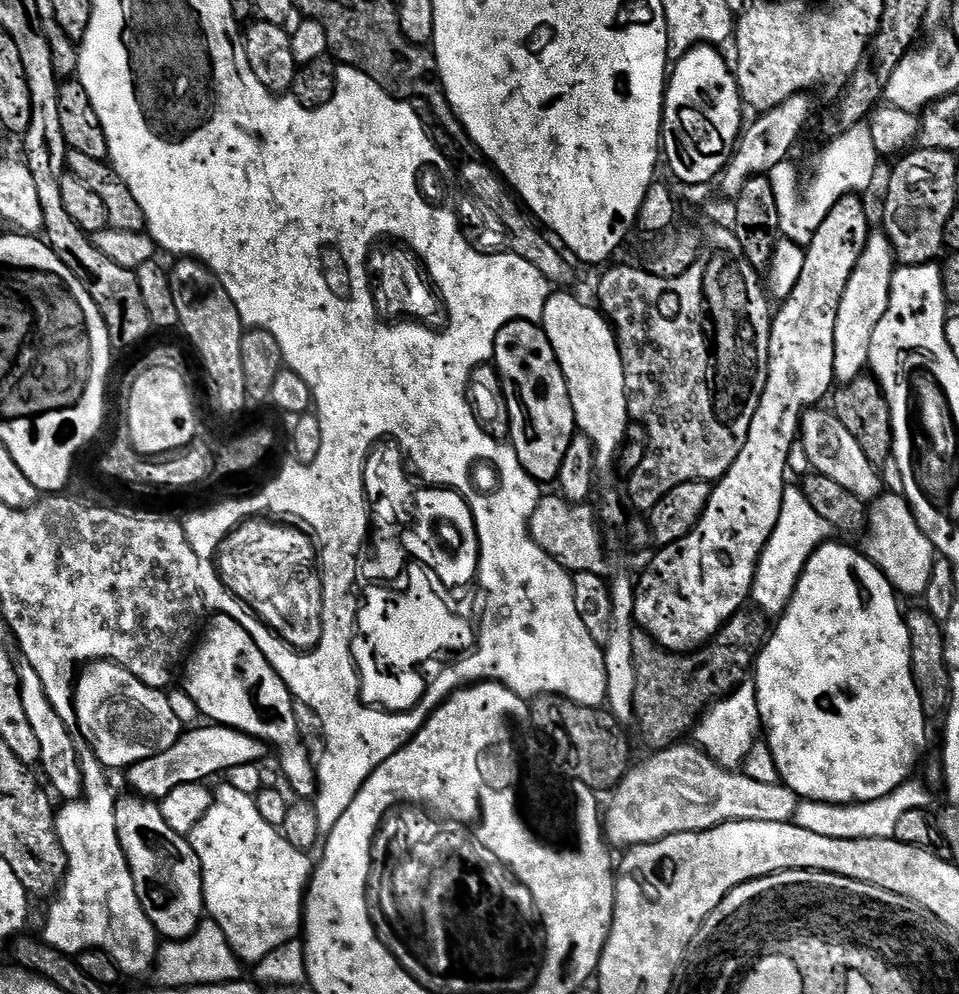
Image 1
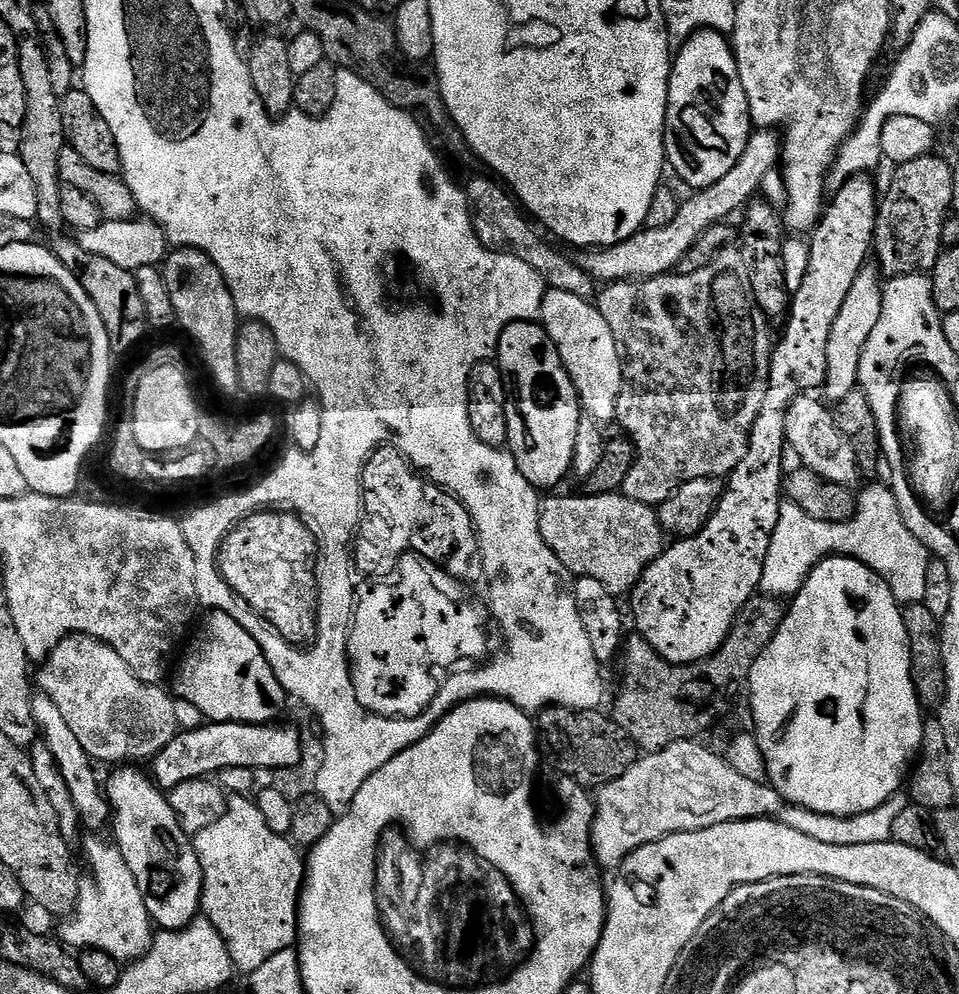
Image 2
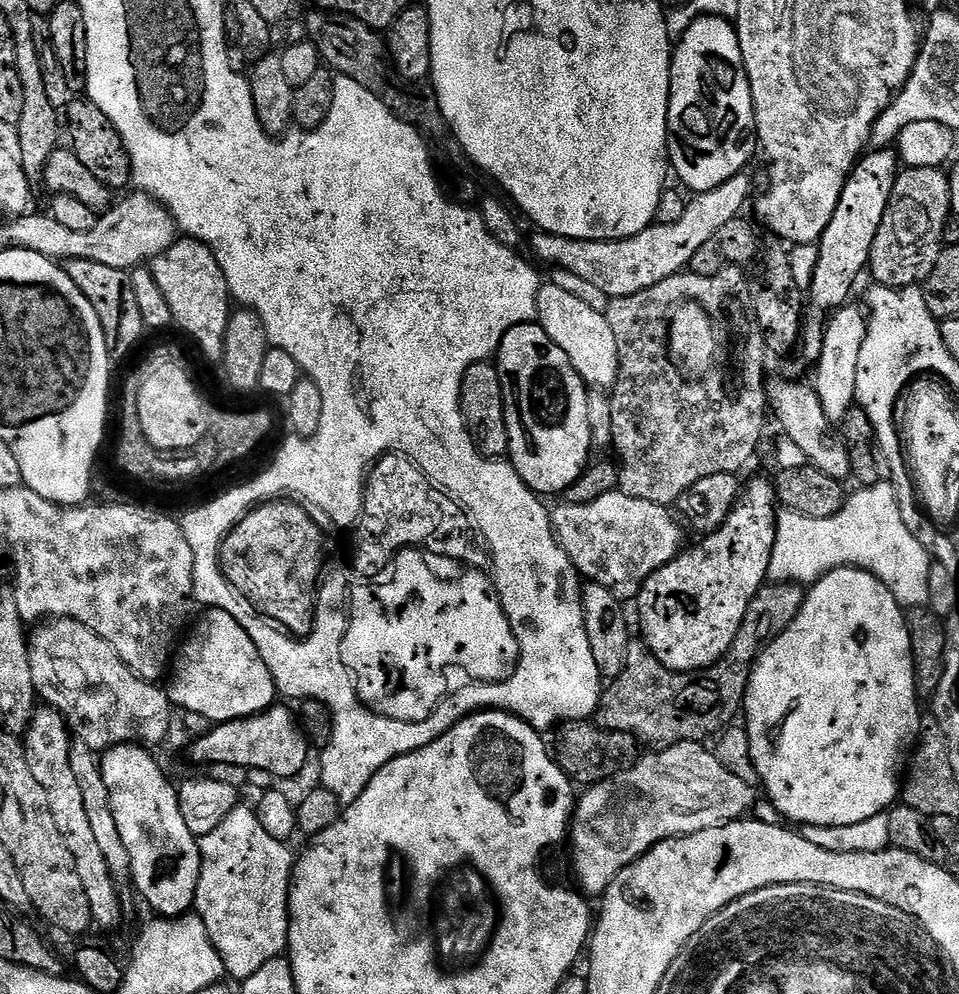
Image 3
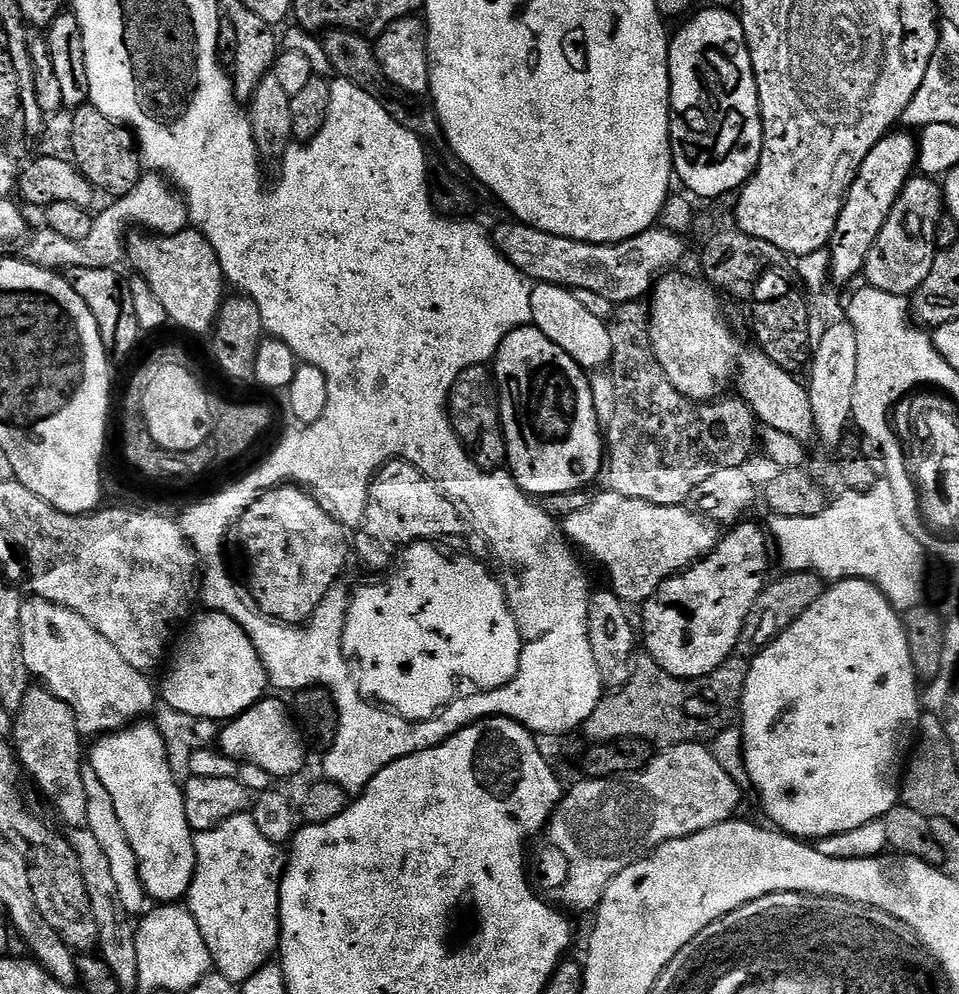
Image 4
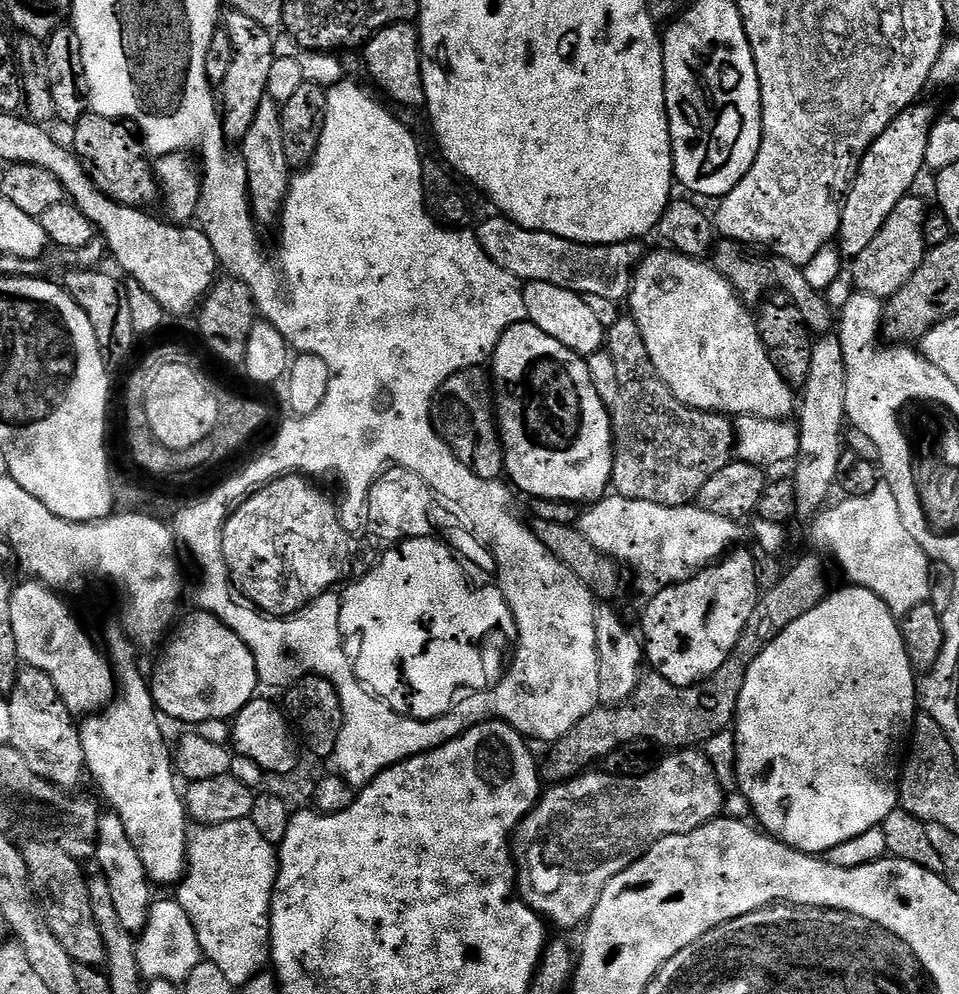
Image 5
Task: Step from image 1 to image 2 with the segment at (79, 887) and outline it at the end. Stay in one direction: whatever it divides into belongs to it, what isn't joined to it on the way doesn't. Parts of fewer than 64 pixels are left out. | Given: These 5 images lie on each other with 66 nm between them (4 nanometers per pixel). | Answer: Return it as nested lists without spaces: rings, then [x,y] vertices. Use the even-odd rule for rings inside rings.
[[[88,840],[84,844],[84,856],[92,877],[81,879],[80,897],[76,900],[76,911],[63,921],[59,939],[69,949],[97,948],[121,962],[139,960],[148,953],[152,944],[154,925],[148,917],[146,902],[126,858],[122,858],[115,843],[103,844],[100,840]]]

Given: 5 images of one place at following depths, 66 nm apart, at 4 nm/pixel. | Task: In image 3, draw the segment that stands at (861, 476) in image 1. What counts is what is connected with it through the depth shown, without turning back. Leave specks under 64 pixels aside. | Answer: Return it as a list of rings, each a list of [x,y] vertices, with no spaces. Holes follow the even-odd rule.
[[[769,379],[766,384],[766,404],[771,415],[773,412],[780,423],[779,431],[790,438],[793,449],[797,453],[800,451],[811,467],[822,470],[822,474],[830,474],[830,478],[841,482],[851,477],[847,446],[834,431],[834,425],[826,418],[815,387],[811,383],[795,384],[792,380]]]

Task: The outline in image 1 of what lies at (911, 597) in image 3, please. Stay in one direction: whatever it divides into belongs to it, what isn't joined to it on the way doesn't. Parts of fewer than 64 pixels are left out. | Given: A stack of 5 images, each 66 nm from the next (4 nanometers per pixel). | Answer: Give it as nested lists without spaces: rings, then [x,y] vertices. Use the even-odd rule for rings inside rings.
[[[785,487],[782,514],[778,514],[778,526],[774,526],[774,534],[770,534],[764,553],[760,556],[760,564],[756,567],[756,577],[752,583],[751,603],[769,618],[779,617],[786,610],[794,590],[798,586],[798,578],[806,566],[806,562],[822,544],[829,543],[833,528],[806,502],[803,491]],[[884,494],[871,505],[866,516],[867,532],[868,541],[862,545],[864,555],[882,570],[884,577],[901,597],[920,596],[931,586],[938,553],[930,538],[926,538],[918,526],[912,508],[903,495]]]

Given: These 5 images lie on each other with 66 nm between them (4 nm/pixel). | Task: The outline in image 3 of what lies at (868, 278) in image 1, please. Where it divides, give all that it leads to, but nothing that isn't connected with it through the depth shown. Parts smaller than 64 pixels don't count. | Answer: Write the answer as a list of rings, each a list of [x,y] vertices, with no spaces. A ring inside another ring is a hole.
[[[849,302],[831,313],[832,321],[824,324],[822,354],[814,364],[816,368],[814,387],[826,418],[834,426],[839,425],[856,404],[858,354],[862,352],[862,342],[868,329],[868,317],[863,307],[855,308],[854,304]]]

